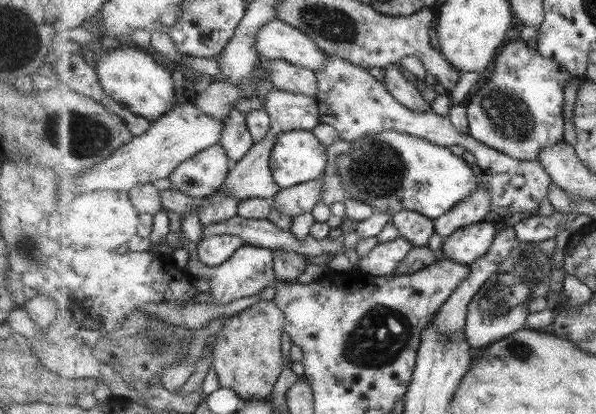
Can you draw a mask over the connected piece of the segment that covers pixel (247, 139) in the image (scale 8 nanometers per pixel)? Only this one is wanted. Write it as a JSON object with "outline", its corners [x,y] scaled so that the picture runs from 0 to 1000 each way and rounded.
{"outline":[[[391,268],[386,283],[378,287],[378,312],[374,312],[369,348],[379,360],[388,384],[388,403],[401,394],[428,350],[413,283],[414,275]]]}

